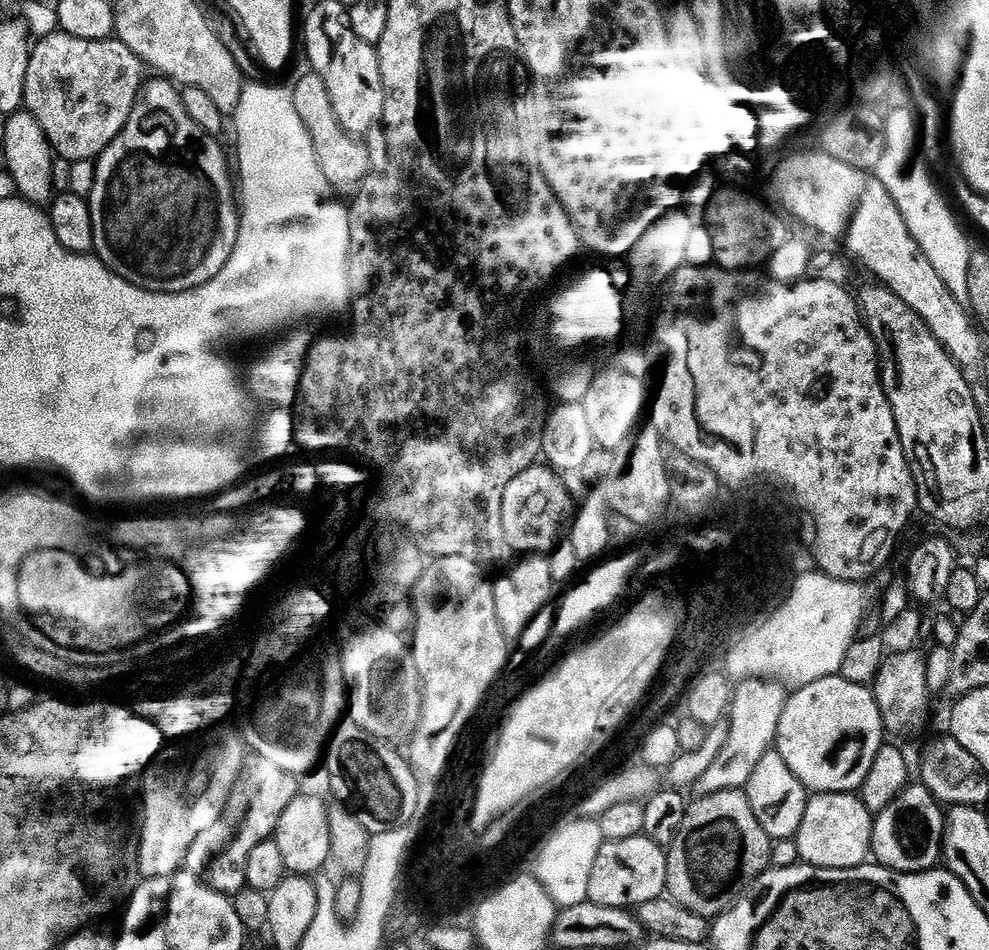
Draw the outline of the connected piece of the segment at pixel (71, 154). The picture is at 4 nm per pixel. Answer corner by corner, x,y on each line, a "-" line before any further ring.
62,31
41,36
31,45
26,66
23,107
42,126
52,151
65,162
95,161
105,146
122,131
132,107
144,87
146,65
121,40
87,40
74,38

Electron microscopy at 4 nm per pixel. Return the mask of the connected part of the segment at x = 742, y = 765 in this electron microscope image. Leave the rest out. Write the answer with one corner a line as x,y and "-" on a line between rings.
747,679
735,685
730,703
732,729
727,729
720,753
710,761
710,770
706,770
706,774
702,774
698,781
701,793
721,792
731,788
747,789
750,774
754,774
754,766
762,762
764,755
776,743
776,731
785,699
786,692
775,679

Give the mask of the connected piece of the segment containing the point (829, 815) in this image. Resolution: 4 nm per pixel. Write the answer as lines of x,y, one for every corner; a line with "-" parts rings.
822,792
813,795
806,806
802,826
794,837
801,861
819,868
846,870
869,859
872,850
873,813
859,795
851,792

